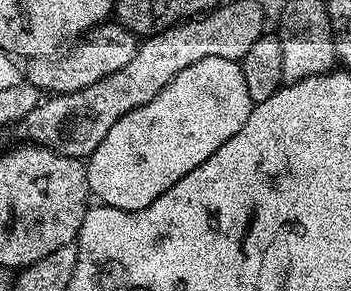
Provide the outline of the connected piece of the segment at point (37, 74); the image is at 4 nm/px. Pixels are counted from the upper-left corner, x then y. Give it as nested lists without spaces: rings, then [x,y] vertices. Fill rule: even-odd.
[[[107,20],[101,26],[94,26],[61,56],[33,59],[27,65],[30,67],[25,67],[24,78],[29,85],[38,87],[39,91],[71,94],[112,76],[112,72],[120,72],[120,68],[124,68],[124,64],[136,56],[139,45],[139,35],[124,28],[117,20]]]

